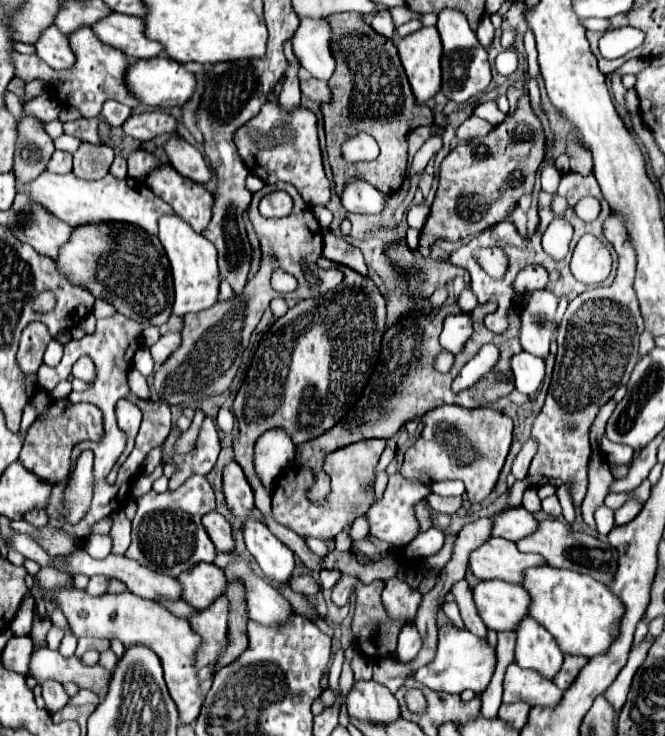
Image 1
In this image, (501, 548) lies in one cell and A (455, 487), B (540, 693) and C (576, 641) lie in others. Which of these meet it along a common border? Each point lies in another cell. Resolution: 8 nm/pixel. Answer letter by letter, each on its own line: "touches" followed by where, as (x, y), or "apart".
A: apart
B: apart
C: touches (528, 568)

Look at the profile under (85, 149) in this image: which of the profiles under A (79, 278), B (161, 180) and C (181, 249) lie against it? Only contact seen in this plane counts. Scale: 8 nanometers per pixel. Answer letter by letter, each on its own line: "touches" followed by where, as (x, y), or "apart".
A: apart
B: apart
C: apart

